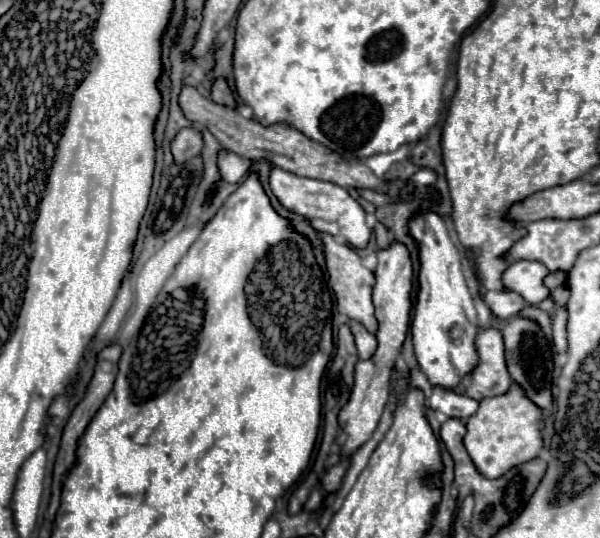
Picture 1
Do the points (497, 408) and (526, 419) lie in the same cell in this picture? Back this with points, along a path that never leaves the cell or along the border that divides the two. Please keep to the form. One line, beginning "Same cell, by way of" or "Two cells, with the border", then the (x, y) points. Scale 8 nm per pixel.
Same cell, by way of (510, 421)

